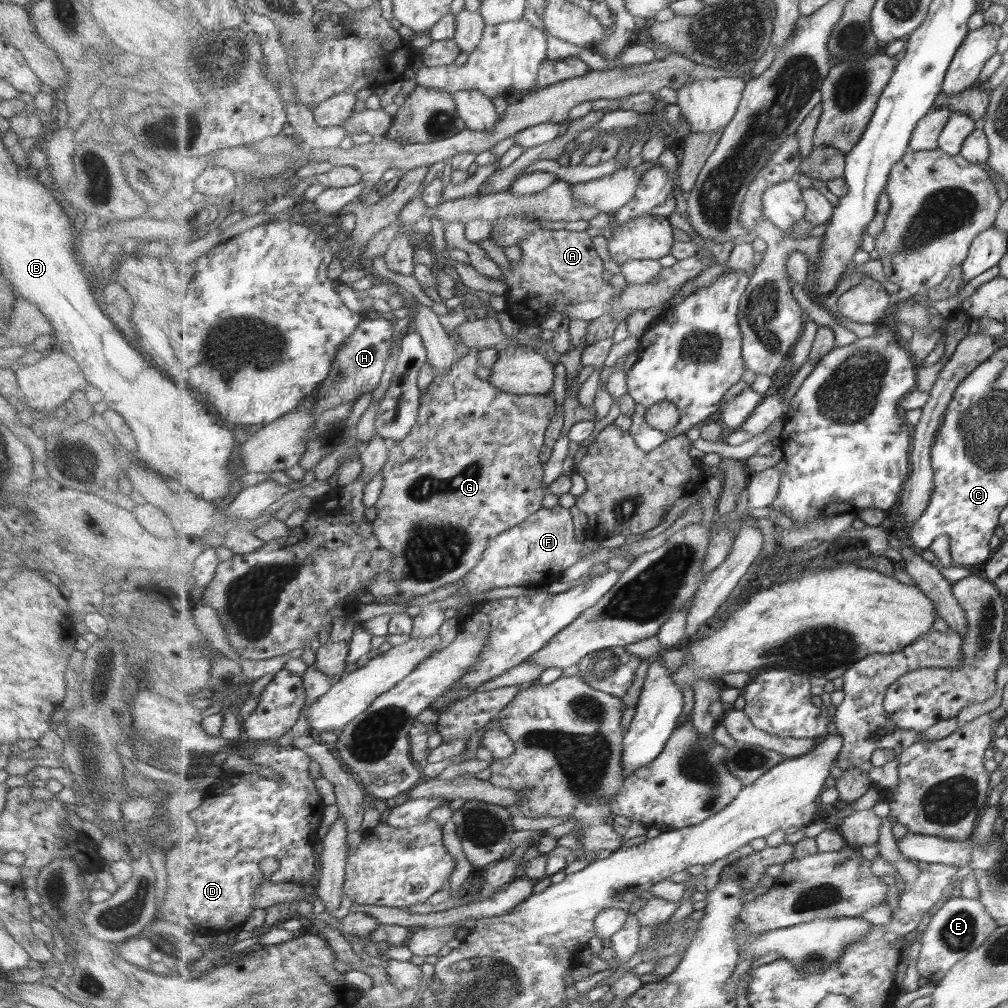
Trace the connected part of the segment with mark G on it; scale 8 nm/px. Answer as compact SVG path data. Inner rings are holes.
M469 348L467 355L459 359L450 372L433 378L427 392L422 395L418 423L407 438L390 443L389 458L382 468L384 487L375 506L376 519L372 523L374 524L374 533L380 543L389 549L394 556L394 563L389 572L397 584L397 595L402 596L405 600L408 600L410 596L429 594L450 583L459 584L460 580L479 564L483 553L490 547L492 540L495 540L502 532L525 522L529 516L534 515L540 508L544 507L542 502L548 491L541 487L545 472L539 456L541 456L541 446L545 444L545 430L551 424L551 418L555 414L555 400L545 395L519 396L509 392L501 392L490 380L481 380L473 373L481 366L479 358L476 357L480 350L481 348Z

